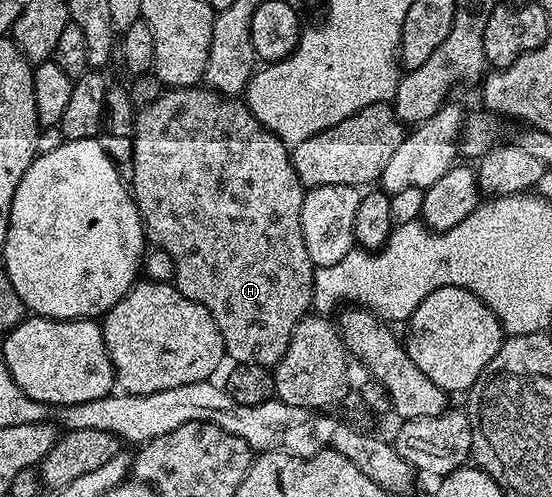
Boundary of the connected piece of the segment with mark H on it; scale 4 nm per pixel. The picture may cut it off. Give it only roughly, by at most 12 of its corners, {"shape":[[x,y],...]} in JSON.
{"shape":[[170,88],[131,192],[230,362],[313,304],[306,188],[237,99]]}

